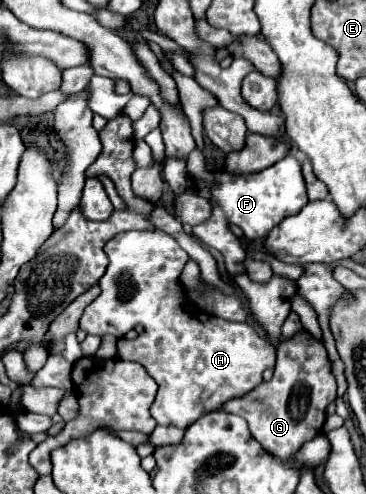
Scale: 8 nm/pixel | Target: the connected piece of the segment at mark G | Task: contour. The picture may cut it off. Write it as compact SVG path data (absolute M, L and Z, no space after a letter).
M306 329L294 337L280 341L276 349L276 371L270 381L264 381L252 393L228 401L222 409L246 419L252 437L266 449L282 459L288 459L294 449L322 431L326 407L336 399L336 377L332 361L324 345Z

